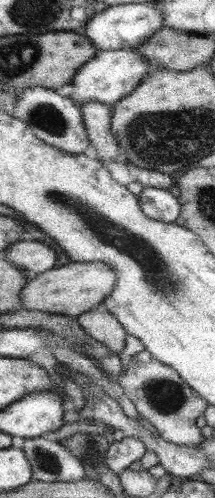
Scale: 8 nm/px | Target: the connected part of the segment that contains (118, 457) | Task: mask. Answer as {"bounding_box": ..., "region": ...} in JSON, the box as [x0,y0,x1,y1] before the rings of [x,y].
{"bounding_box":[104,437,146,476],"region":[[[122,437],[120,441],[110,440],[104,454],[104,463],[118,476],[132,462],[142,459],[146,451],[143,441],[134,437]]]}

